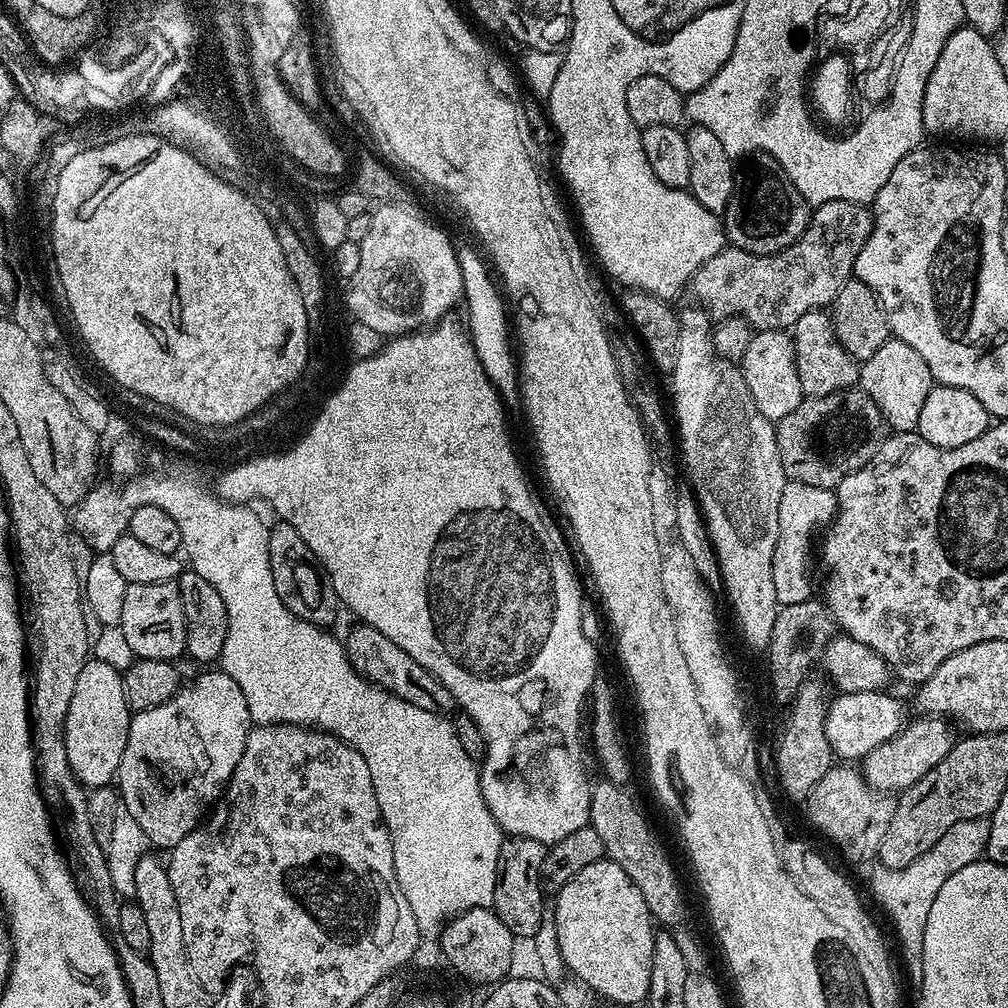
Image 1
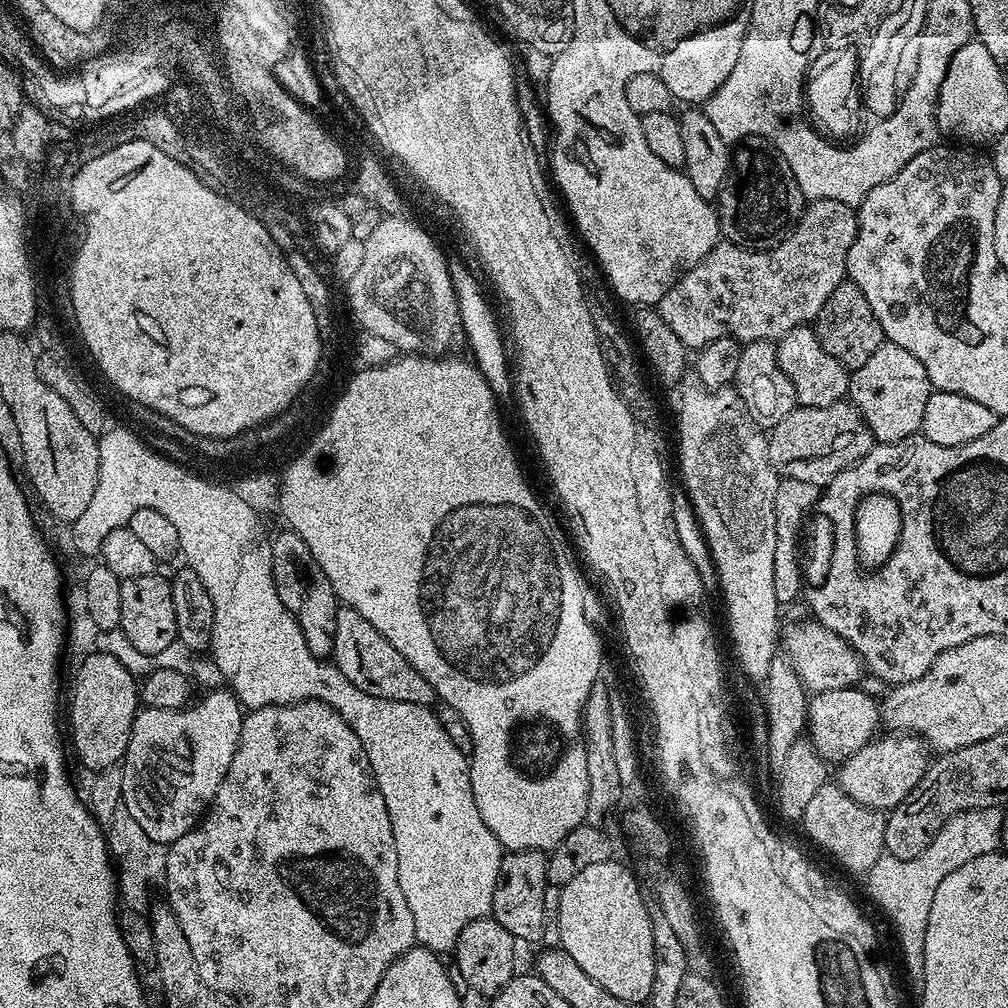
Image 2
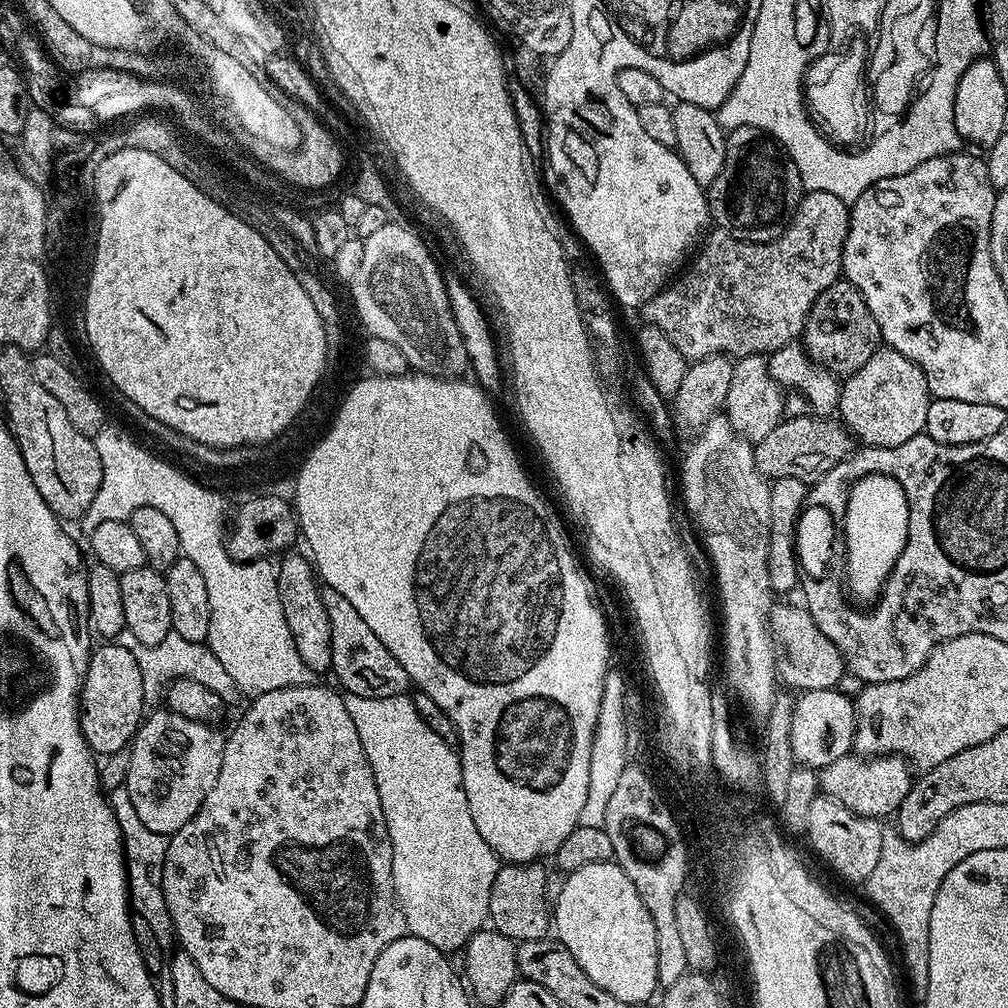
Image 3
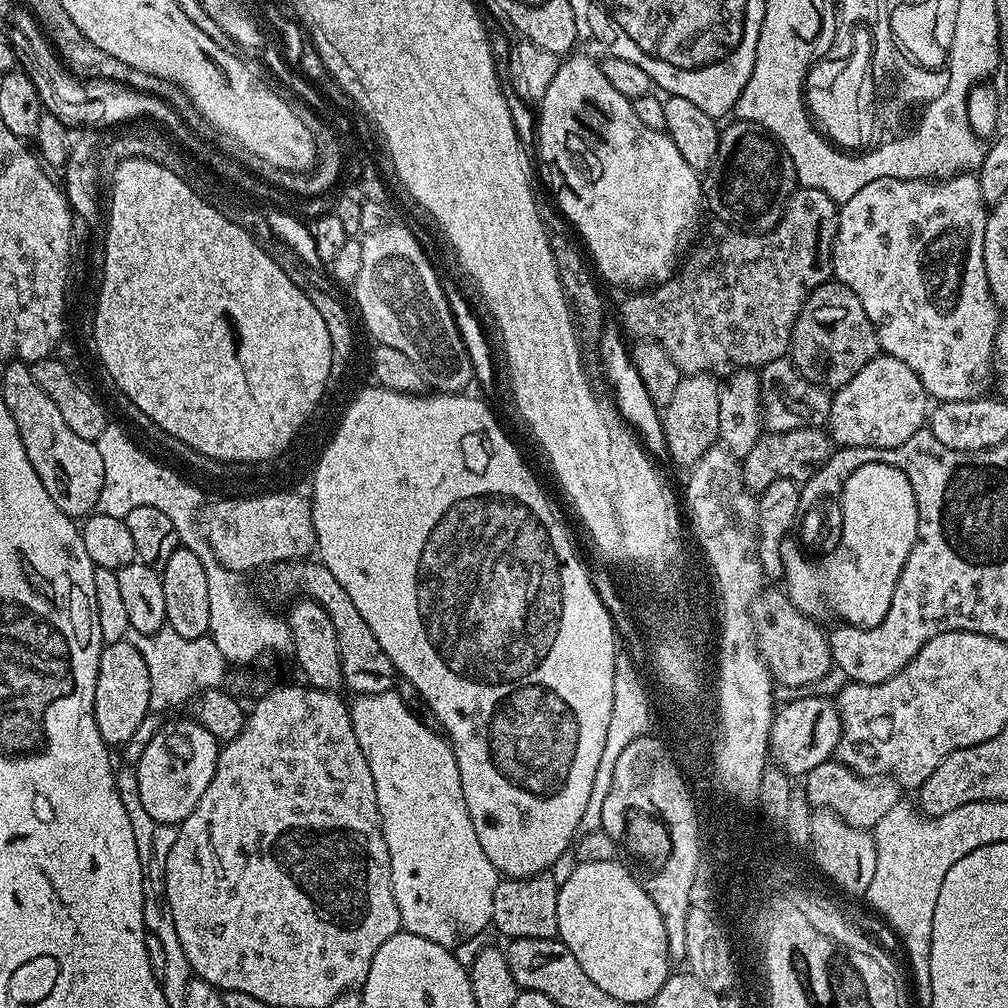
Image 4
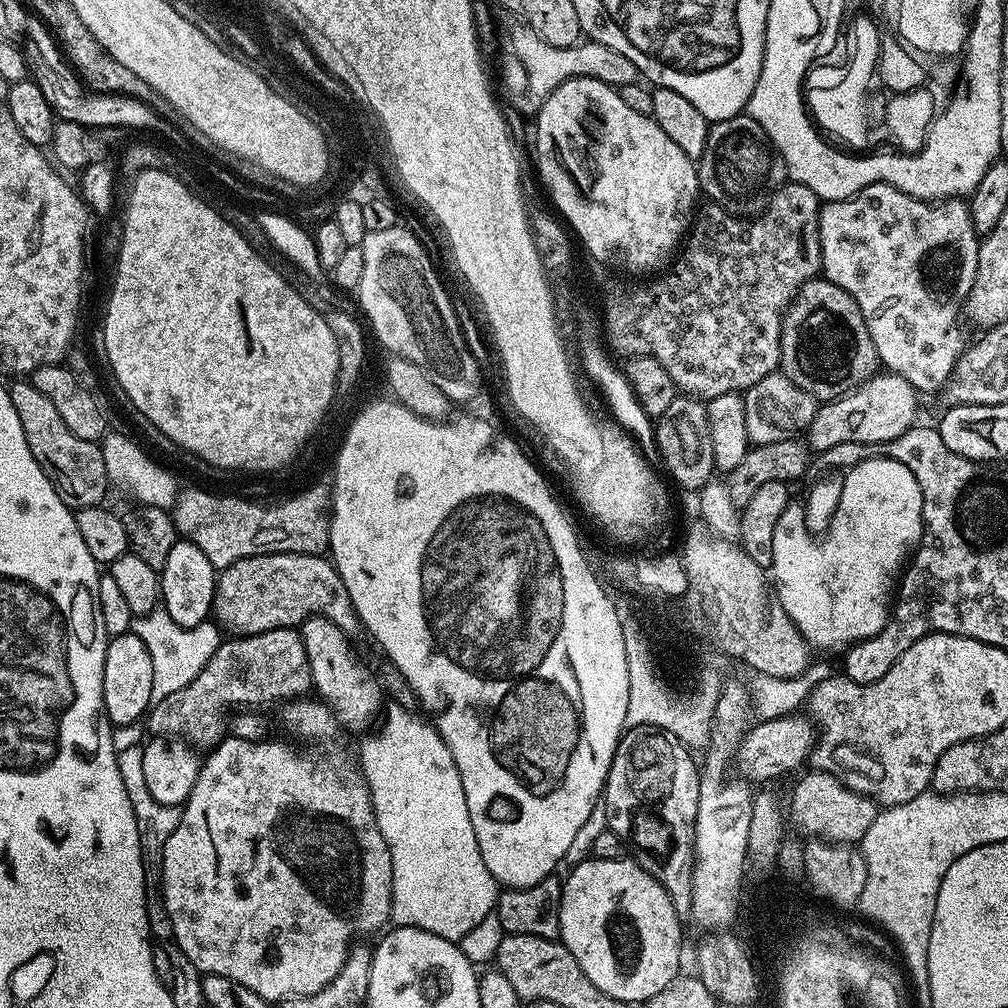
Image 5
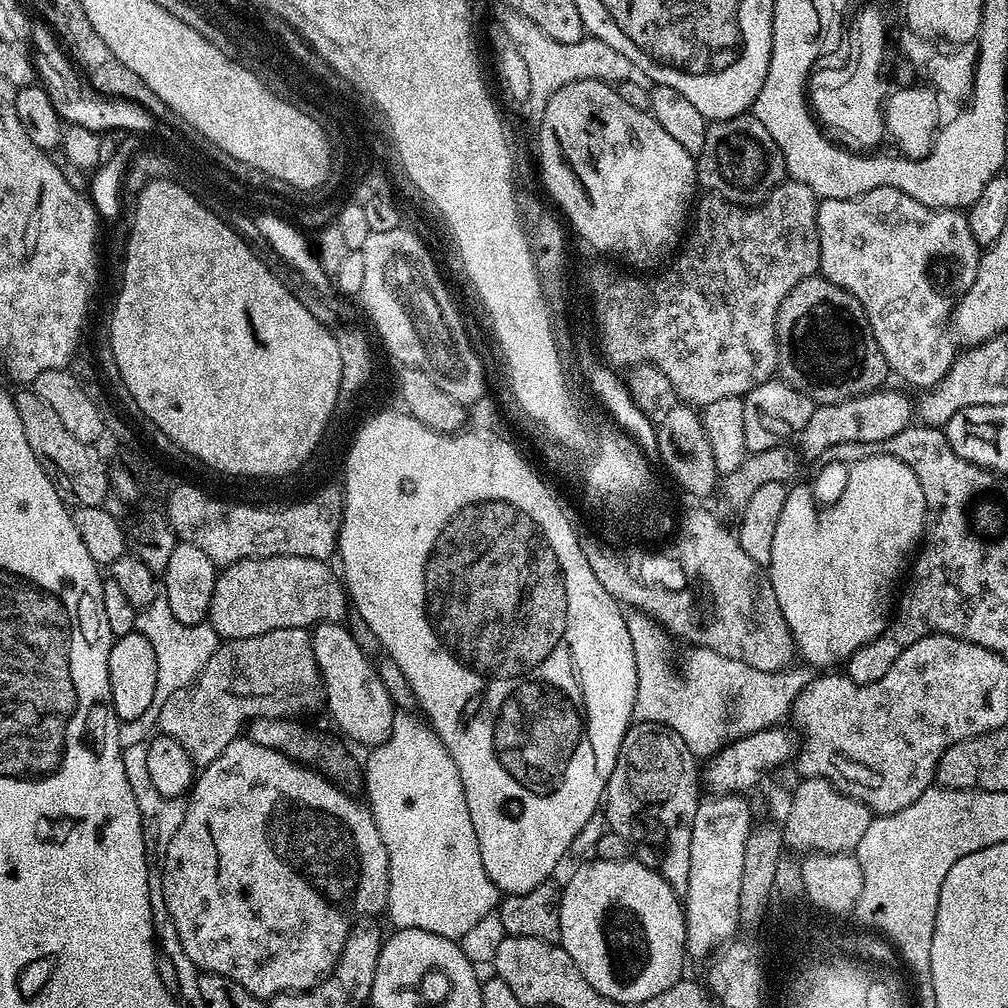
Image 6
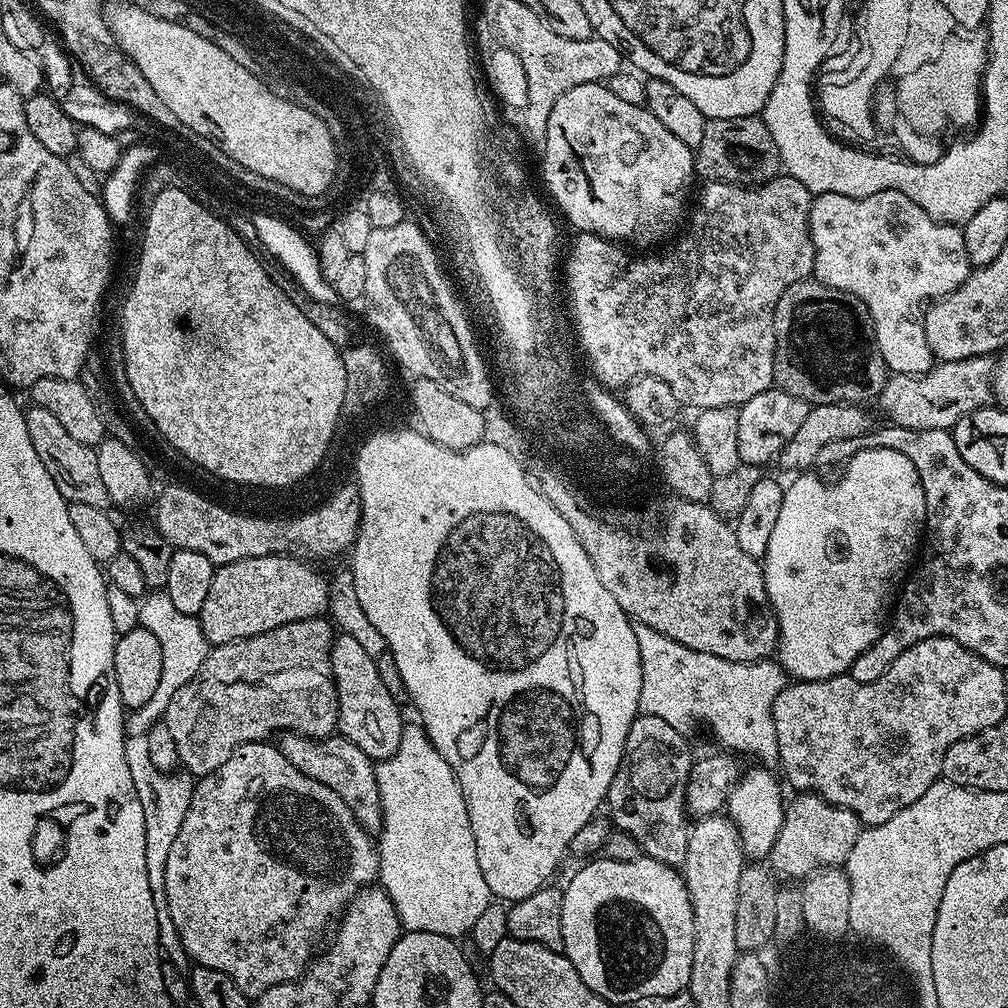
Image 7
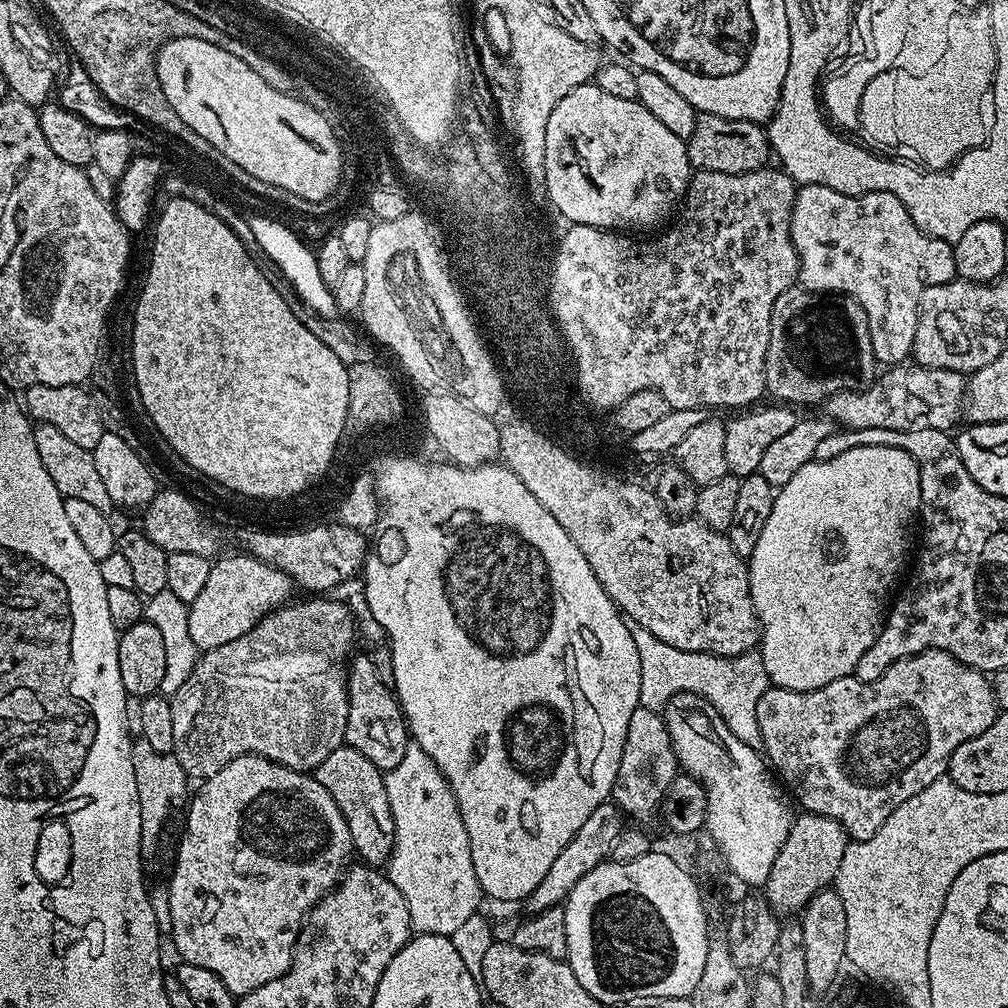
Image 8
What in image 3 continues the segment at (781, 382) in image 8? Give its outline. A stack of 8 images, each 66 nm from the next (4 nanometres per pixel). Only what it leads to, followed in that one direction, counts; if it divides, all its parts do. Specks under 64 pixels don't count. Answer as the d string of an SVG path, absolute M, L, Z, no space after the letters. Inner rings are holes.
M841 278L818 294L804 323L802 343L815 364L830 370L838 378L847 378L870 362L870 354L881 347L882 341L878 322L874 322L874 314L870 314L870 306L866 306L862 294L858 294L849 280Z

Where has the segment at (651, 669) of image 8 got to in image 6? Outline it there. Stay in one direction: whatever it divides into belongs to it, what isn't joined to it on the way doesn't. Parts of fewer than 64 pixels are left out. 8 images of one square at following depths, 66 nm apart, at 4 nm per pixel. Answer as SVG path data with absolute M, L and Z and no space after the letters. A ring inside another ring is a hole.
M623 605L620 613L631 640L634 675L633 719L637 723L652 721L655 724L666 725L686 742L687 748L697 758L713 757L729 740L749 736L750 733L777 725L780 718L787 717L793 701L814 678L813 671L808 668L774 672L756 670L744 662L728 659L703 646L689 649L690 652L684 655L680 664L676 666L676 654L672 644L674 642L669 633L665 632L652 617L634 607Z

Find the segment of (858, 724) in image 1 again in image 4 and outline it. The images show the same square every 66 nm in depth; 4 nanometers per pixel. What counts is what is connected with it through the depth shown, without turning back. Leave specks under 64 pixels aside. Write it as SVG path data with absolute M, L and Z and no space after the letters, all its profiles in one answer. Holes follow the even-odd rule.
M811 694L797 696L773 715L768 747L771 759L787 776L803 778L814 766L822 766L822 762L833 759L840 741L840 714L831 699Z

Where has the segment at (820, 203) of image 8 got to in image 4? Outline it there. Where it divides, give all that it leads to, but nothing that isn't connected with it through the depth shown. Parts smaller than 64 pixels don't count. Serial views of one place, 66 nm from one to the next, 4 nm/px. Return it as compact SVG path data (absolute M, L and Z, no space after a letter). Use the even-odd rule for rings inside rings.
M961 174L959 176L950 176L947 178L933 178L930 180L899 180L898 178L878 178L874 182L862 186L862 190L858 190L858 194L854 194L854 198L843 201L839 205L836 213L836 237L834 238L834 246L832 247L832 276L845 284L850 290L854 290L854 294L858 294L858 302L862 302L862 310L866 310L866 318L870 318L870 322L876 331L876 337L880 343L880 352L885 356L893 356L898 358L898 362L906 362L906 366L910 366L910 370L914 370L914 374L918 374L918 378L922 382L924 389L928 391L929 397L933 401L943 402L946 400L970 400L977 395L976 388L972 383L978 379L984 379L987 374L989 376L990 369L994 364L994 353L996 350L996 332L1000 328L1002 319L1001 309L997 308L996 303L992 301L992 295L988 293L988 279L986 278L986 262L984 261L984 239L986 238L986 222L988 221L989 209L986 207L982 198L982 190L978 190L978 182L975 175Z

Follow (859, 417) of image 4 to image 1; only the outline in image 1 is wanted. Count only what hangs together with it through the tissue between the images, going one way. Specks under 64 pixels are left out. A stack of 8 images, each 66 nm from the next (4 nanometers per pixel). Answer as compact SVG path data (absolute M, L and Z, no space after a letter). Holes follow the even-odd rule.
M890 338L875 354L860 364L859 387L878 406L884 415L884 423L893 433L914 432L918 426L918 417L926 402L926 394L934 386L930 366L906 342Z

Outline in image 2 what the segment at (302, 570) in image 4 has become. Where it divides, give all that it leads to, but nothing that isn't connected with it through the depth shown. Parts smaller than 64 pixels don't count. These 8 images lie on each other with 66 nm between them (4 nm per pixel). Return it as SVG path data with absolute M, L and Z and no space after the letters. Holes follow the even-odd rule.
M347 606L337 607L330 659L338 670L342 670L342 674L346 674L346 678L350 678L350 682L354 682L354 686L358 686L358 690L362 690L362 694L425 706L437 703L438 697L430 682L426 682L426 678L422 678L422 674L418 674L418 670L414 670L414 666L410 666L410 662L406 662L406 658L402 658L402 654L398 654L398 650L394 650L394 646L390 646L390 642L386 642L378 630L374 630L374 626L370 626L370 622L358 614L358 610Z

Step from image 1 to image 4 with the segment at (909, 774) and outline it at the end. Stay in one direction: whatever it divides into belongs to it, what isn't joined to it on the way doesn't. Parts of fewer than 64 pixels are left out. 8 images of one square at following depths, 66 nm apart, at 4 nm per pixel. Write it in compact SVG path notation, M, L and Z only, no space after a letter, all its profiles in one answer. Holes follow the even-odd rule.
M835 758L822 762L822 766L814 766L814 770L803 777L802 784L809 805L823 806L827 811L841 816L850 826L865 830L875 828L878 822L882 822L882 814L902 800L902 789L895 780L859 776Z

